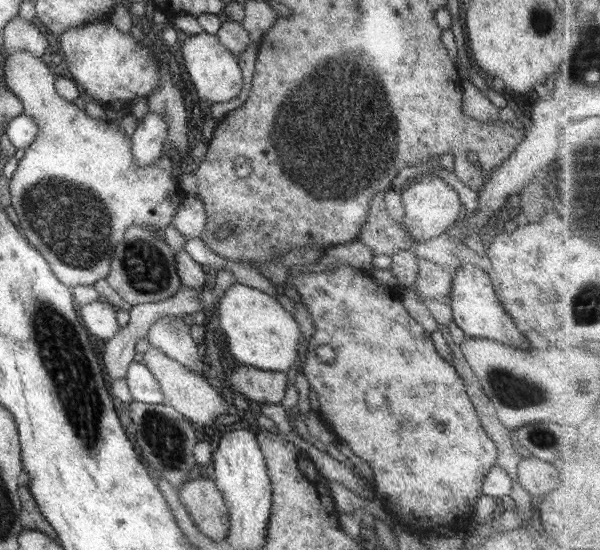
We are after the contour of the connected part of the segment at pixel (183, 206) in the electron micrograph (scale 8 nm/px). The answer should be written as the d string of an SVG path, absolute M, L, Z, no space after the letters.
M198 198L182 200L180 206L175 209L175 215L171 220L172 226L174 226L183 237L200 238L206 216L200 200L198 200Z

